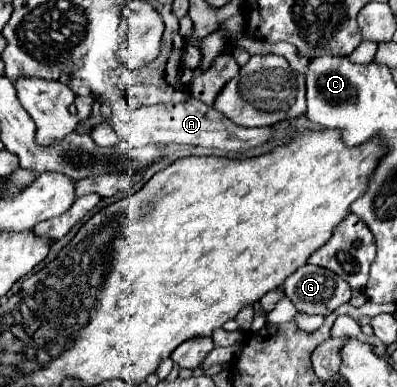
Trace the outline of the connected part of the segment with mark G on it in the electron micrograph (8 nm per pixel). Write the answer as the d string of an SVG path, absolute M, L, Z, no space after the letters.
M303 265L283 281L283 291L307 315L329 315L351 299L351 287L333 271Z

